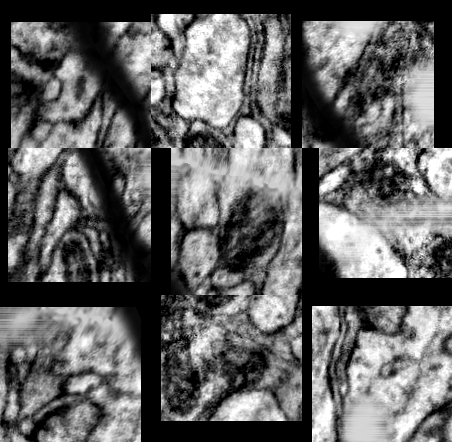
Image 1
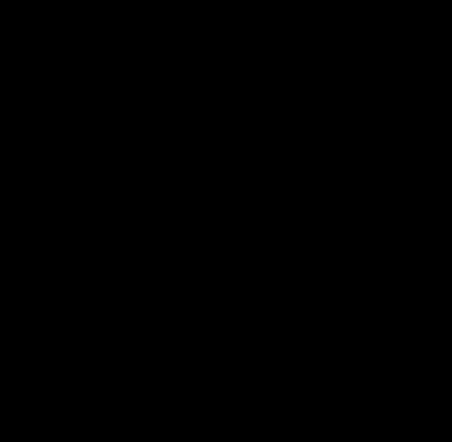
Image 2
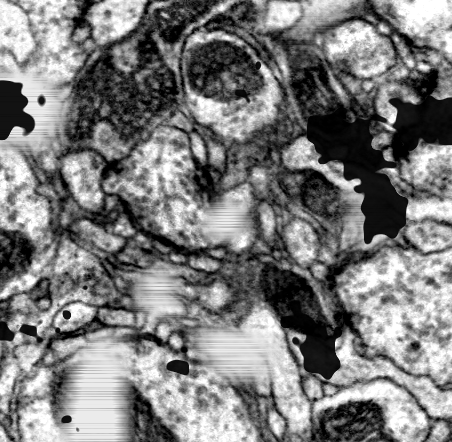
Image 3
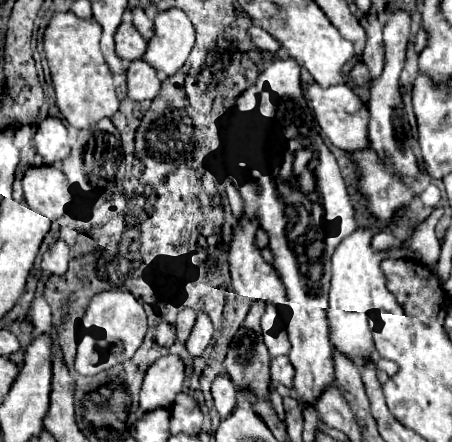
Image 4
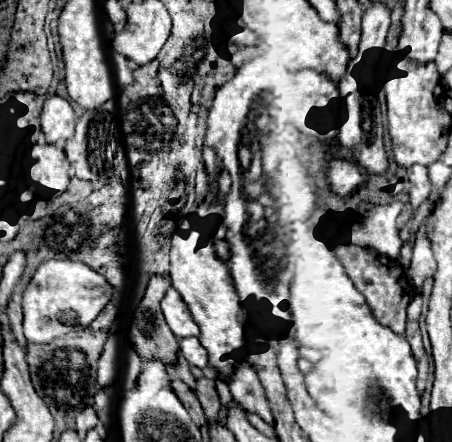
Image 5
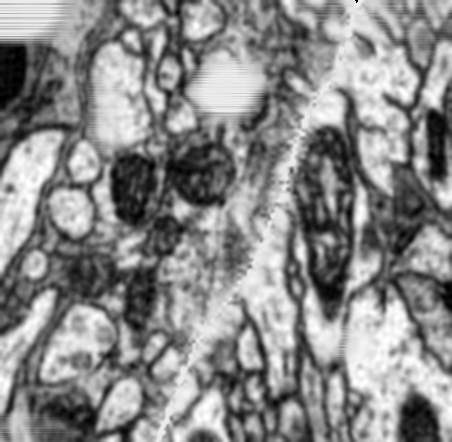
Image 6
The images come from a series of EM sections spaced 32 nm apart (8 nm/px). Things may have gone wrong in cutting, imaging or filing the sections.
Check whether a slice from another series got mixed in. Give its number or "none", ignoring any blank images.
3

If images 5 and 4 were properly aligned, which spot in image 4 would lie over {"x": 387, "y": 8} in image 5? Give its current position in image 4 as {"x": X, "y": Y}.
{"x": 407, "y": 19}

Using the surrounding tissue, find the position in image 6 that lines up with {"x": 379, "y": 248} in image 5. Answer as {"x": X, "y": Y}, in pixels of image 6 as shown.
{"x": 437, "y": 276}

